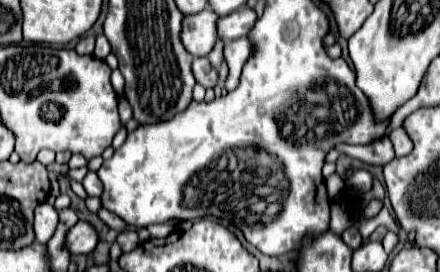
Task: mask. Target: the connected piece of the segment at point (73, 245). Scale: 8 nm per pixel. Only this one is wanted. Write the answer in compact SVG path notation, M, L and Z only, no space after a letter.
M78 221L70 231L68 231L68 241L66 247L72 255L88 255L96 249L98 245L98 231L94 229L92 223L88 221Z

